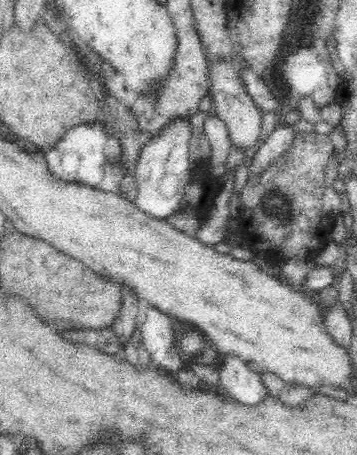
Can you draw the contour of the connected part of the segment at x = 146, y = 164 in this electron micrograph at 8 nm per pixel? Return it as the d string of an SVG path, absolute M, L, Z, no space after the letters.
M175 118L164 125L161 131L152 137L141 149L134 169L137 195L133 203L137 209L151 217L165 220L179 209L183 187L189 179L189 139L191 122Z

